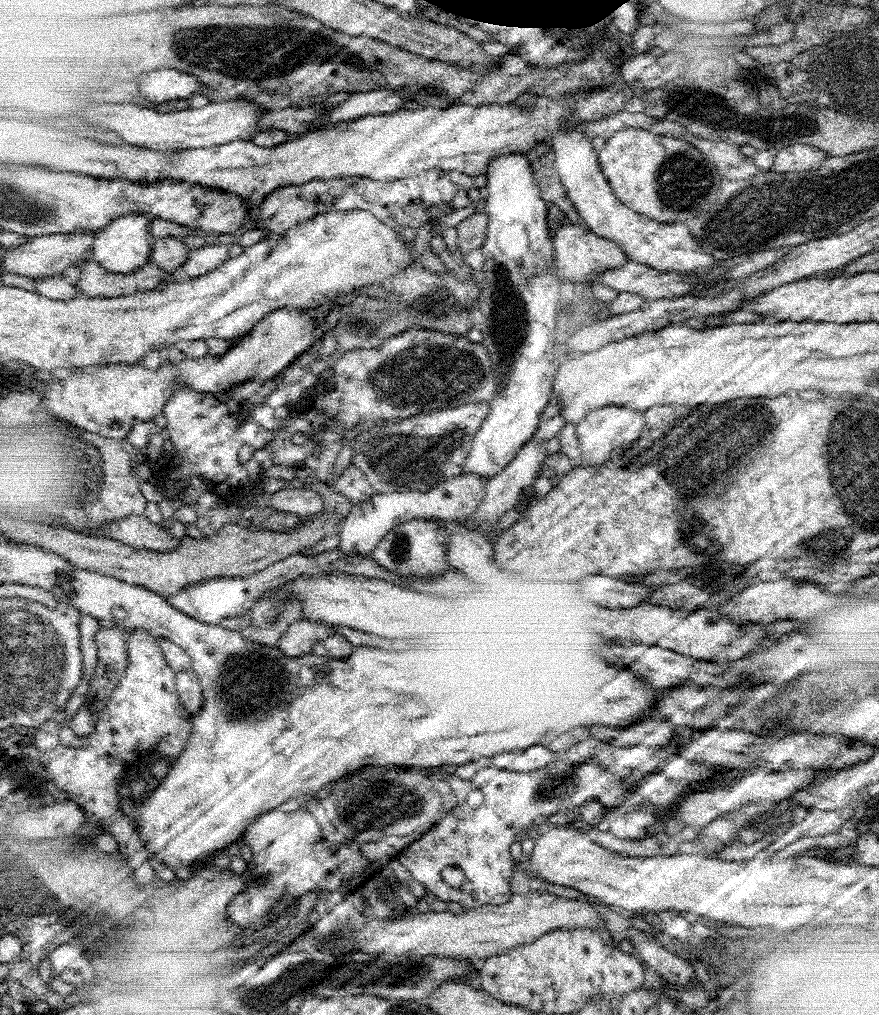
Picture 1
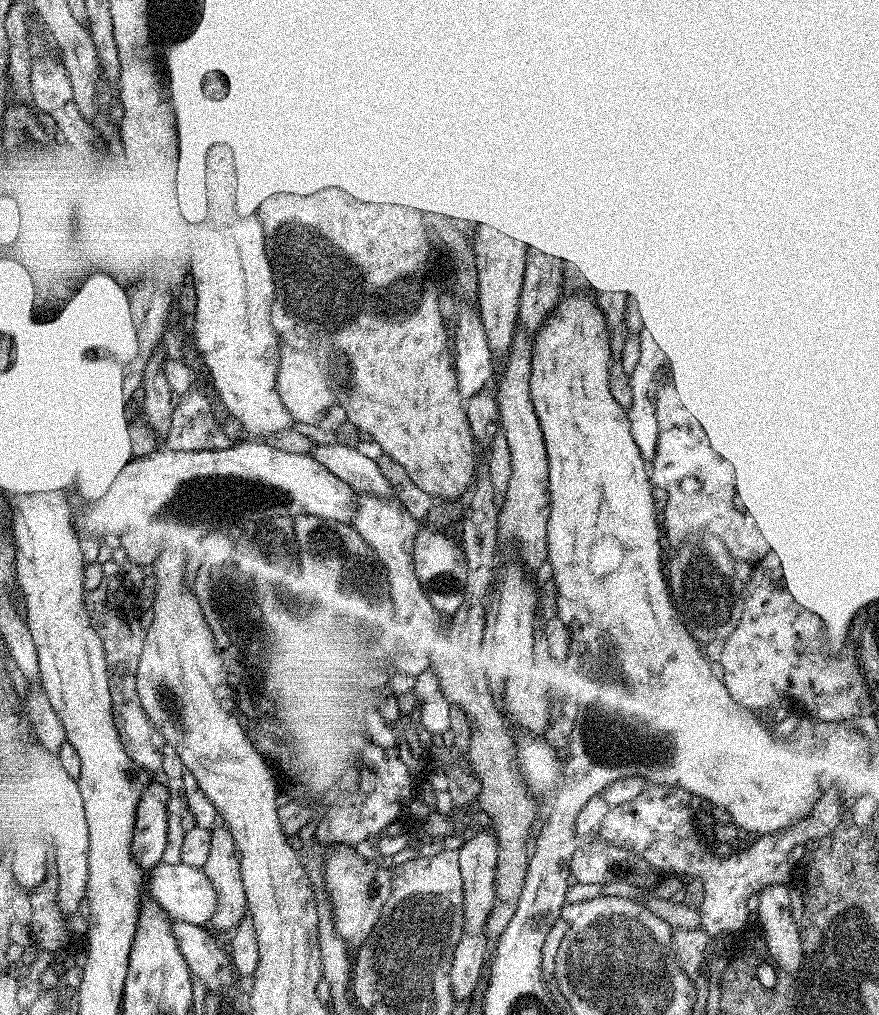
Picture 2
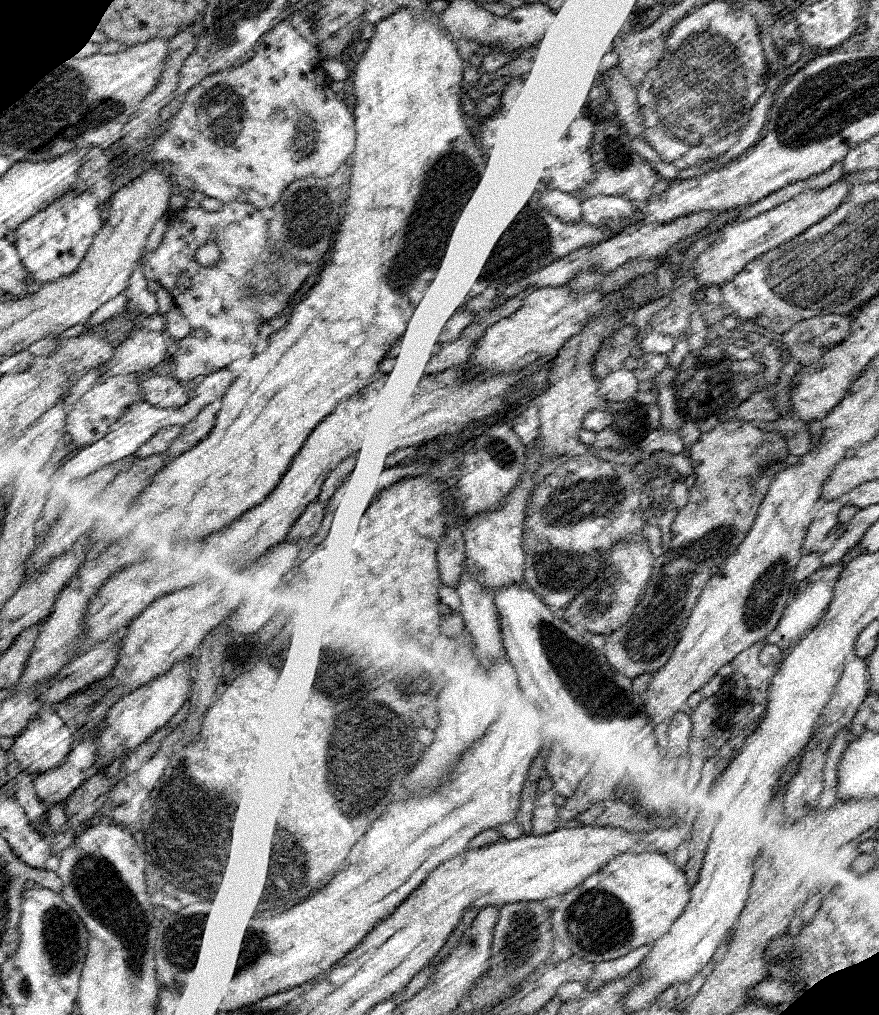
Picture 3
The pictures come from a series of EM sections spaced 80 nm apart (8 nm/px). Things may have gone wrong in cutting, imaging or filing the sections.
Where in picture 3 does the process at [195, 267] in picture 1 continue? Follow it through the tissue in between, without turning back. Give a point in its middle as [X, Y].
[826, 519]

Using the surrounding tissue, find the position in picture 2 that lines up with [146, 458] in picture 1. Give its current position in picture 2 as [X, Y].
[404, 854]

